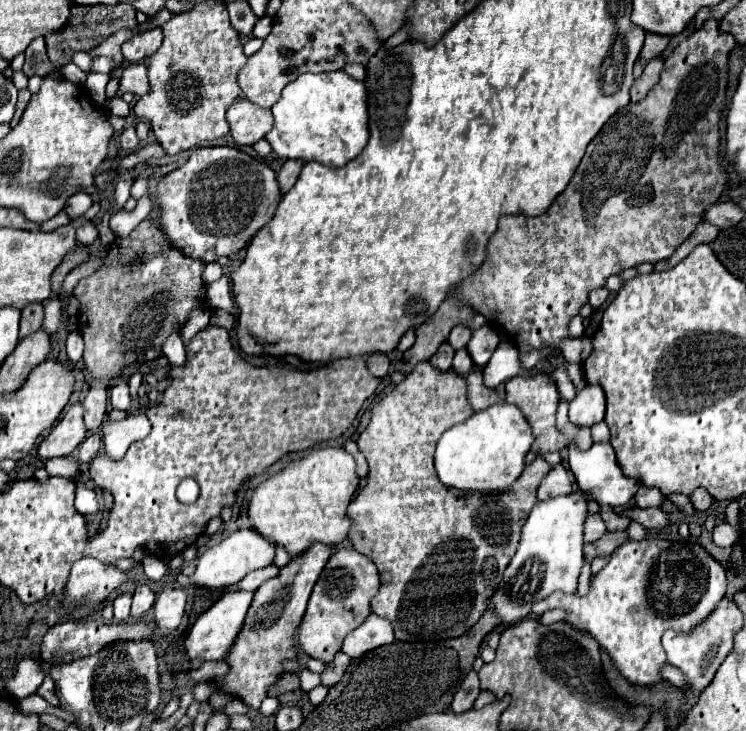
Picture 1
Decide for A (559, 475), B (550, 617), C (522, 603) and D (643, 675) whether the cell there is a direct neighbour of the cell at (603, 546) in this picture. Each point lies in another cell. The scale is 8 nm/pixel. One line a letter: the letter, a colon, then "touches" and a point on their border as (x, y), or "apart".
A: apart
B: apart
C: touches (582, 550)
D: touches (617, 547)

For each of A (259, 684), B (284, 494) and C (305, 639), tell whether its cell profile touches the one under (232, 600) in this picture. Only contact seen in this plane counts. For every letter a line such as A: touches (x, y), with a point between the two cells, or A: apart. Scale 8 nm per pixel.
A: touches (241, 626)
B: apart
C: apart

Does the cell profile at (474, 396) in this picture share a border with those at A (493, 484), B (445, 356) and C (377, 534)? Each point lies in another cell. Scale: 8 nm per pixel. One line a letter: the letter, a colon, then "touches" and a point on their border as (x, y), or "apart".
A: touches (489, 406)
B: apart
C: touches (466, 395)

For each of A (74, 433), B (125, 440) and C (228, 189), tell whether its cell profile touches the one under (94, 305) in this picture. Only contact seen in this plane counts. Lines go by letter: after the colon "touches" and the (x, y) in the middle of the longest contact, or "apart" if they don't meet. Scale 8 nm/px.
A: touches (84, 419)
B: touches (100, 429)
C: touches (175, 246)

